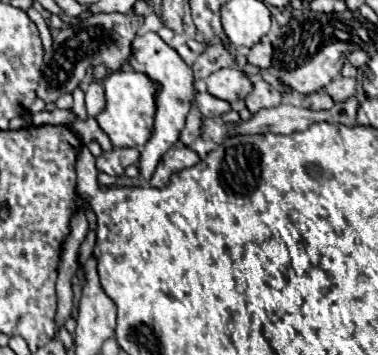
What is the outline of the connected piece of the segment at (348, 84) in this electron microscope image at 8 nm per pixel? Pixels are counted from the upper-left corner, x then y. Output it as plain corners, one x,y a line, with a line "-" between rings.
336,78
326,86
326,92
330,94
330,98
334,102
342,102
348,100
350,96
356,94
356,80
354,78

